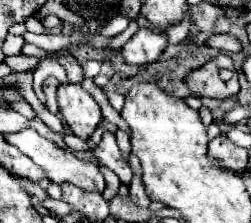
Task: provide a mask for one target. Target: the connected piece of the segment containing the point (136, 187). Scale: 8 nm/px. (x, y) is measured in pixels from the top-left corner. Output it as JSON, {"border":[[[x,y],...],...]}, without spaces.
{"border":[[[134,175],[132,183],[130,183],[130,197],[132,197],[132,201],[136,205],[142,205],[142,207],[148,207],[150,205],[150,197],[144,191],[144,183],[142,183],[140,175]]]}

